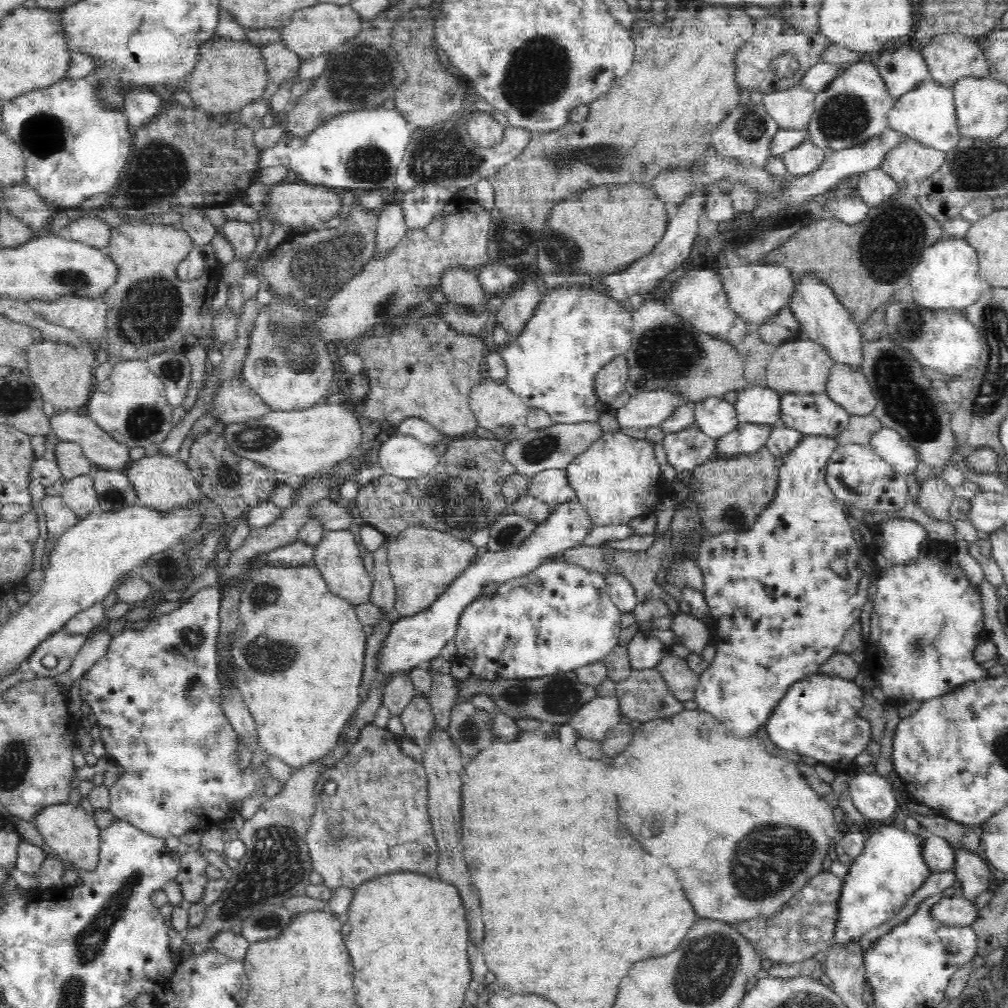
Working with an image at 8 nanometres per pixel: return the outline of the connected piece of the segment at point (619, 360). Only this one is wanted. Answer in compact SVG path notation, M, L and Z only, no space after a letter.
M624 354L616 356L596 375L593 386L596 396L608 409L616 396L626 390L628 375L628 363Z

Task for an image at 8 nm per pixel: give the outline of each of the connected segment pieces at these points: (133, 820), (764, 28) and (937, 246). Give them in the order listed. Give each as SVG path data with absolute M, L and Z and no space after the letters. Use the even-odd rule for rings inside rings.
M218 580L212 586L200 589L194 596L182 604L180 608L163 616L154 618L149 625L142 630L123 630L111 640L106 655L103 655L90 671L80 680L80 696L82 700L90 705L96 716L101 735L99 738L104 742L106 757L114 763L120 764L124 772L118 774L116 782L109 789L109 811L117 820L125 820L136 828L155 836L156 838L180 838L188 830L208 830L212 826L223 827L223 824L230 820L236 812L236 804L244 802L246 798L254 794L264 793L266 786L264 782L270 779L268 765L262 764L257 768L240 769L238 767L238 744L236 731L225 717L221 707L221 681L219 668L219 653L217 652L217 641L220 629L220 600L222 600L222 588L224 585Z
M778 13L774 15L754 18L754 34L748 42L738 50L736 54L736 83L738 88L749 88L751 92L768 94L777 90L784 90L799 84L805 72L817 63L822 53L832 46L830 40L821 32L816 31L802 34L789 27ZM782 54L793 54L799 61L799 69L791 77L779 77L772 71L772 60L776 60Z
M944 236L935 241L934 244L931 244L930 248L923 249L923 254L916 264L916 268L910 274L910 282L914 301L923 307L934 310L956 308L956 311L962 312L966 307L978 302L986 288L983 278L979 276L976 249L970 246L966 237Z

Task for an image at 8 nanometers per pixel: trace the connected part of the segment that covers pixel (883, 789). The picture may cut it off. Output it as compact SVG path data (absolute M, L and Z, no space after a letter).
M856 773L849 782L849 795L864 818L884 822L896 813L900 800L888 776L877 773Z

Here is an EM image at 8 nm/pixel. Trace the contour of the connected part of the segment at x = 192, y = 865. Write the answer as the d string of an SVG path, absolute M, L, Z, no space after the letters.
M200 844L189 846L188 850L180 854L180 871L175 881L180 884L183 898L188 902L199 902L206 892L206 883L209 881L205 875L205 868L209 862L200 855Z

